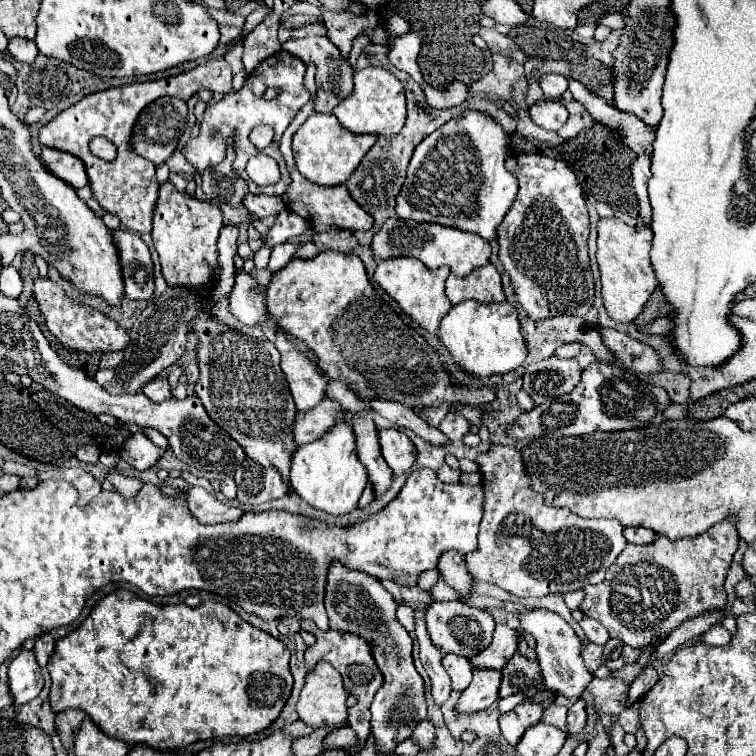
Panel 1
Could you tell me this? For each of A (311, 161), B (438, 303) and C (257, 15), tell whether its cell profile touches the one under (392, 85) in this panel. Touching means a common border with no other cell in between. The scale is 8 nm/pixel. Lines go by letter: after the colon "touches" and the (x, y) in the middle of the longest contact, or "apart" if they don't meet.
A: touches (352, 130)
B: apart
C: apart

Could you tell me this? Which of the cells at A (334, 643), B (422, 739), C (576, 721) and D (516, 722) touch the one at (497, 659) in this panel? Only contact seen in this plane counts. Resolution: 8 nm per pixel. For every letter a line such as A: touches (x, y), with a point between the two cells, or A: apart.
A: apart
B: apart
C: apart
D: apart

